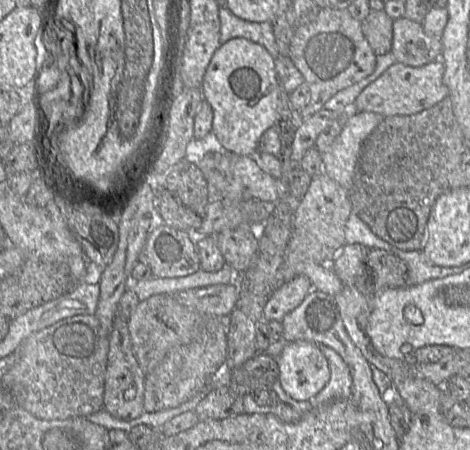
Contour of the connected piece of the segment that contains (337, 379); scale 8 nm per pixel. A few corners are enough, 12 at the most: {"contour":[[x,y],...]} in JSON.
{"contour":[[318,345],[328,361],[330,379],[309,400],[312,408],[348,399],[349,367],[332,348]]}

